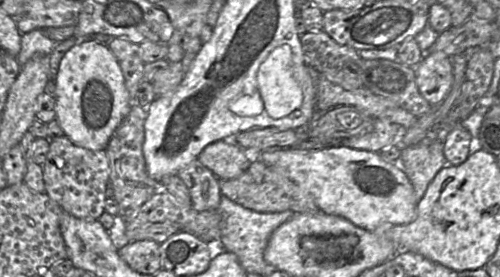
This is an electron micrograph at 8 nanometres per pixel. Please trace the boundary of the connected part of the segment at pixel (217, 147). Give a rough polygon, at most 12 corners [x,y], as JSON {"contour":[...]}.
{"contour":[[233,140],[207,145],[197,160],[218,179],[234,179],[253,153]]}

